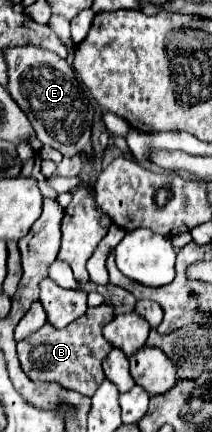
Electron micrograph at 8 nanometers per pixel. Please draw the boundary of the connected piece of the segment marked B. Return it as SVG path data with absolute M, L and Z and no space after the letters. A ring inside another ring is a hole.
M101 303L99 307L87 309L85 315L75 319L63 329L55 329L53 325L45 323L35 335L17 343L17 355L21 361L23 371L33 381L57 381L65 389L73 389L81 395L91 397L99 383L105 381L103 359L113 349L111 343L103 337L103 327L115 317L115 305Z

